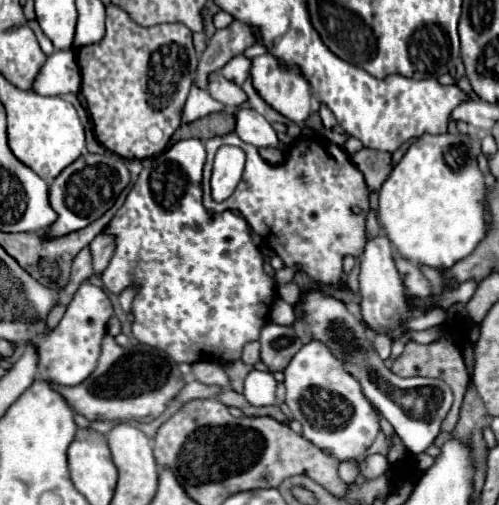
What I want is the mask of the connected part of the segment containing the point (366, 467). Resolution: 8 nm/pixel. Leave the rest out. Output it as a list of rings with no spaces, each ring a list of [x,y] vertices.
[[[373,454],[373,456],[367,456],[363,462],[359,462],[359,470],[361,474],[371,480],[371,478],[377,478],[381,474],[385,474],[389,468],[389,460],[381,454]]]

